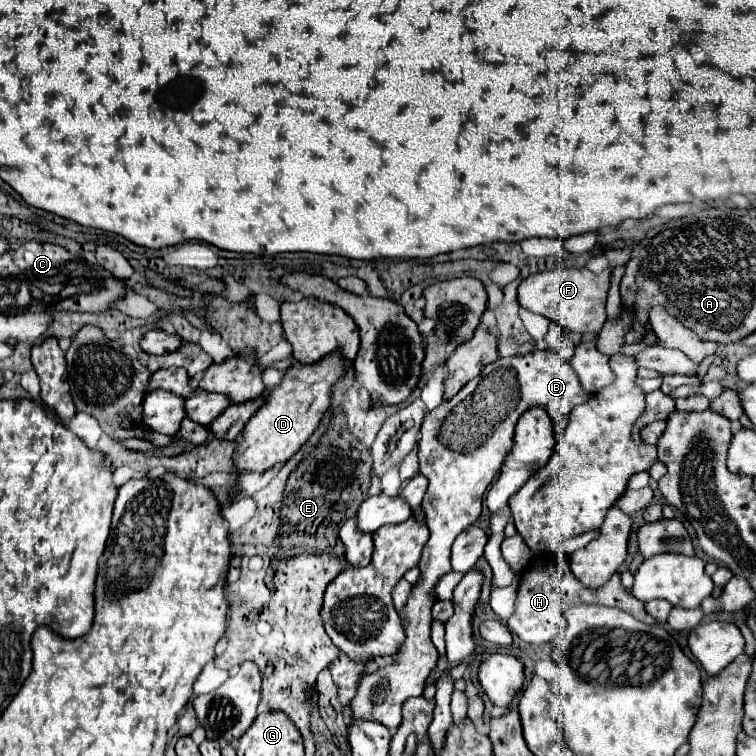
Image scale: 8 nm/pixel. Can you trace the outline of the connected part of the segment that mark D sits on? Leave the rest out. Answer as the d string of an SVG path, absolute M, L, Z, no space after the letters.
M338 354L324 358L318 364L294 364L286 370L282 382L266 394L264 404L258 412L246 422L244 438L234 450L234 466L236 474L246 472L268 472L276 464L290 460L300 446L308 440L308 436L318 428L324 412L330 406L330 392L336 380L342 378L346 362Z

